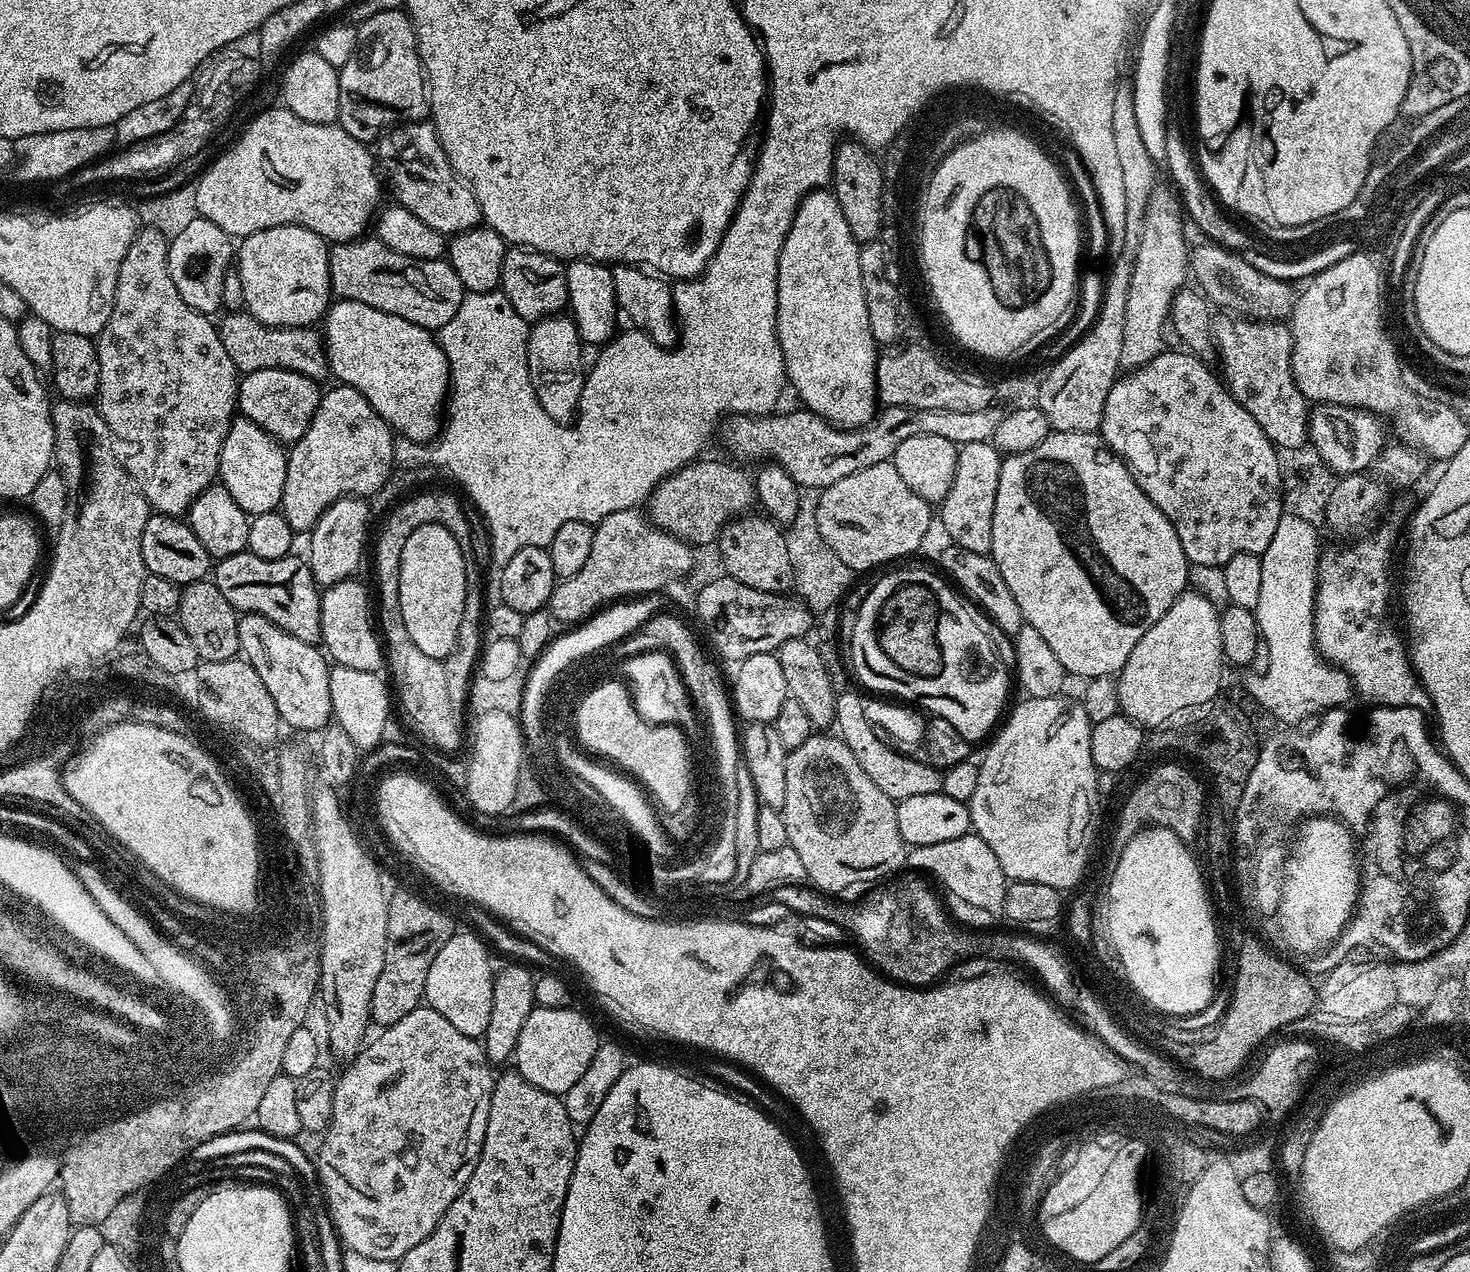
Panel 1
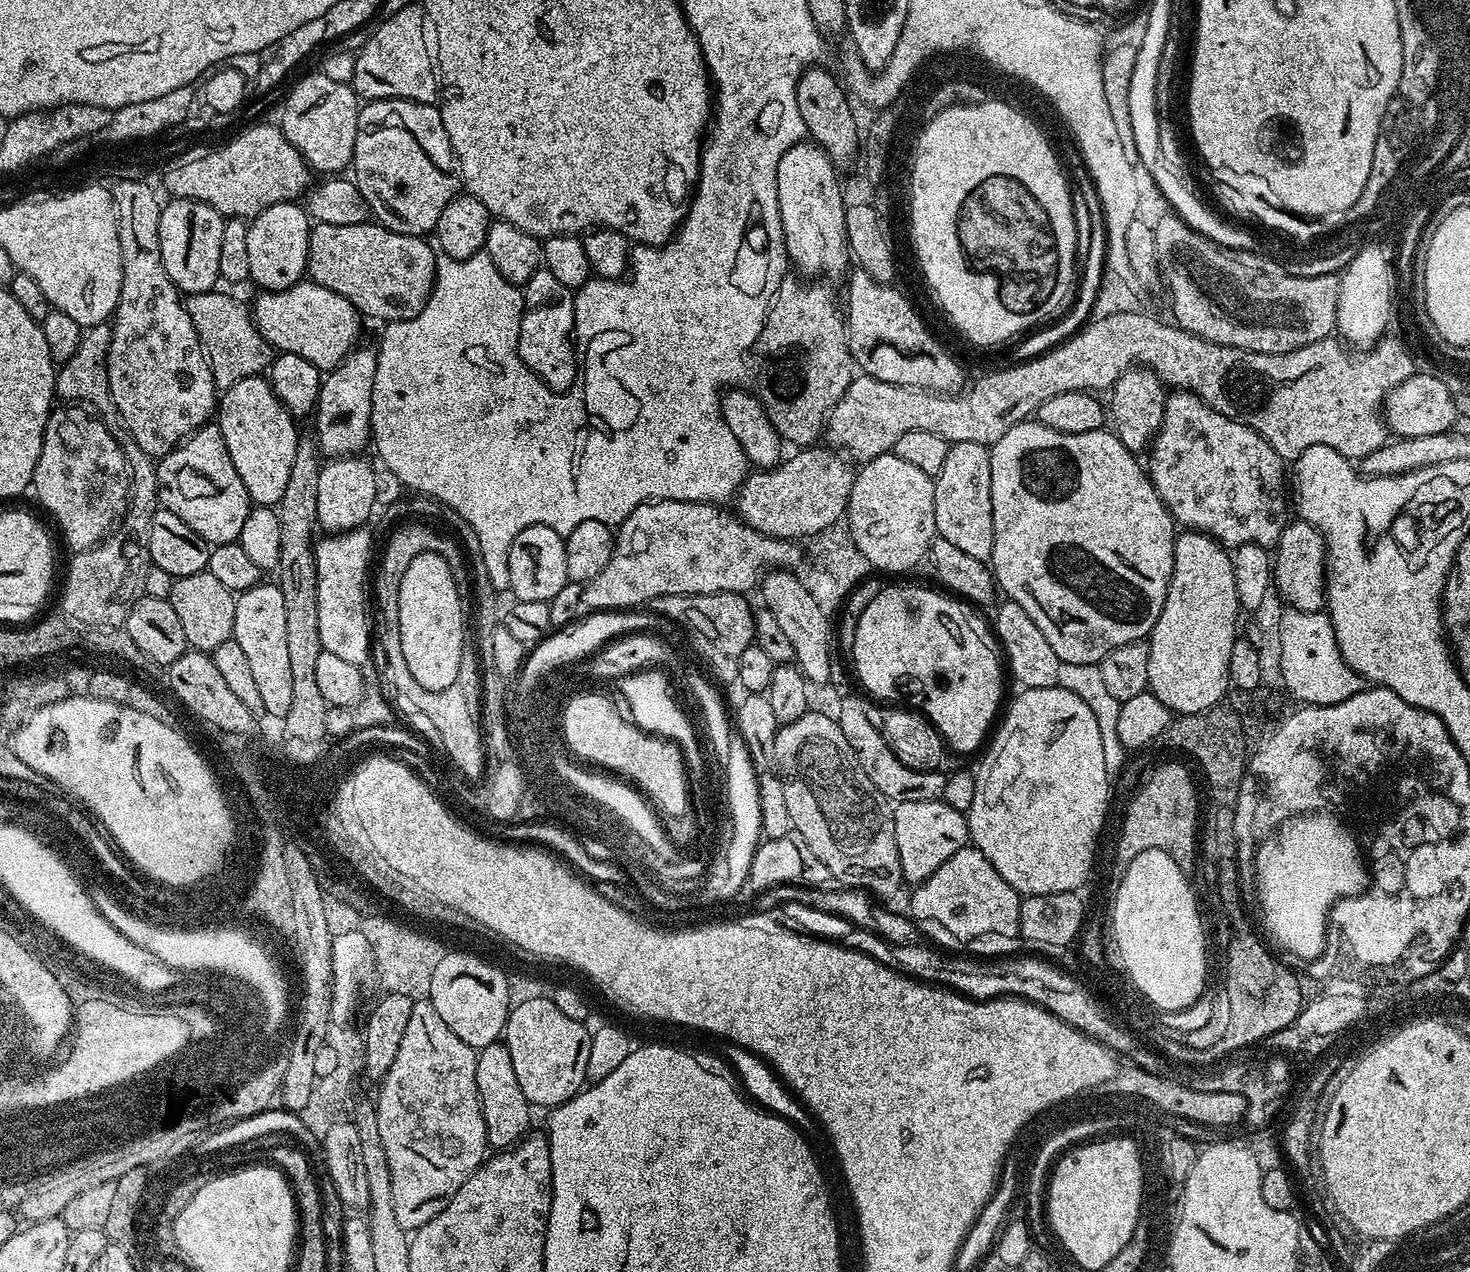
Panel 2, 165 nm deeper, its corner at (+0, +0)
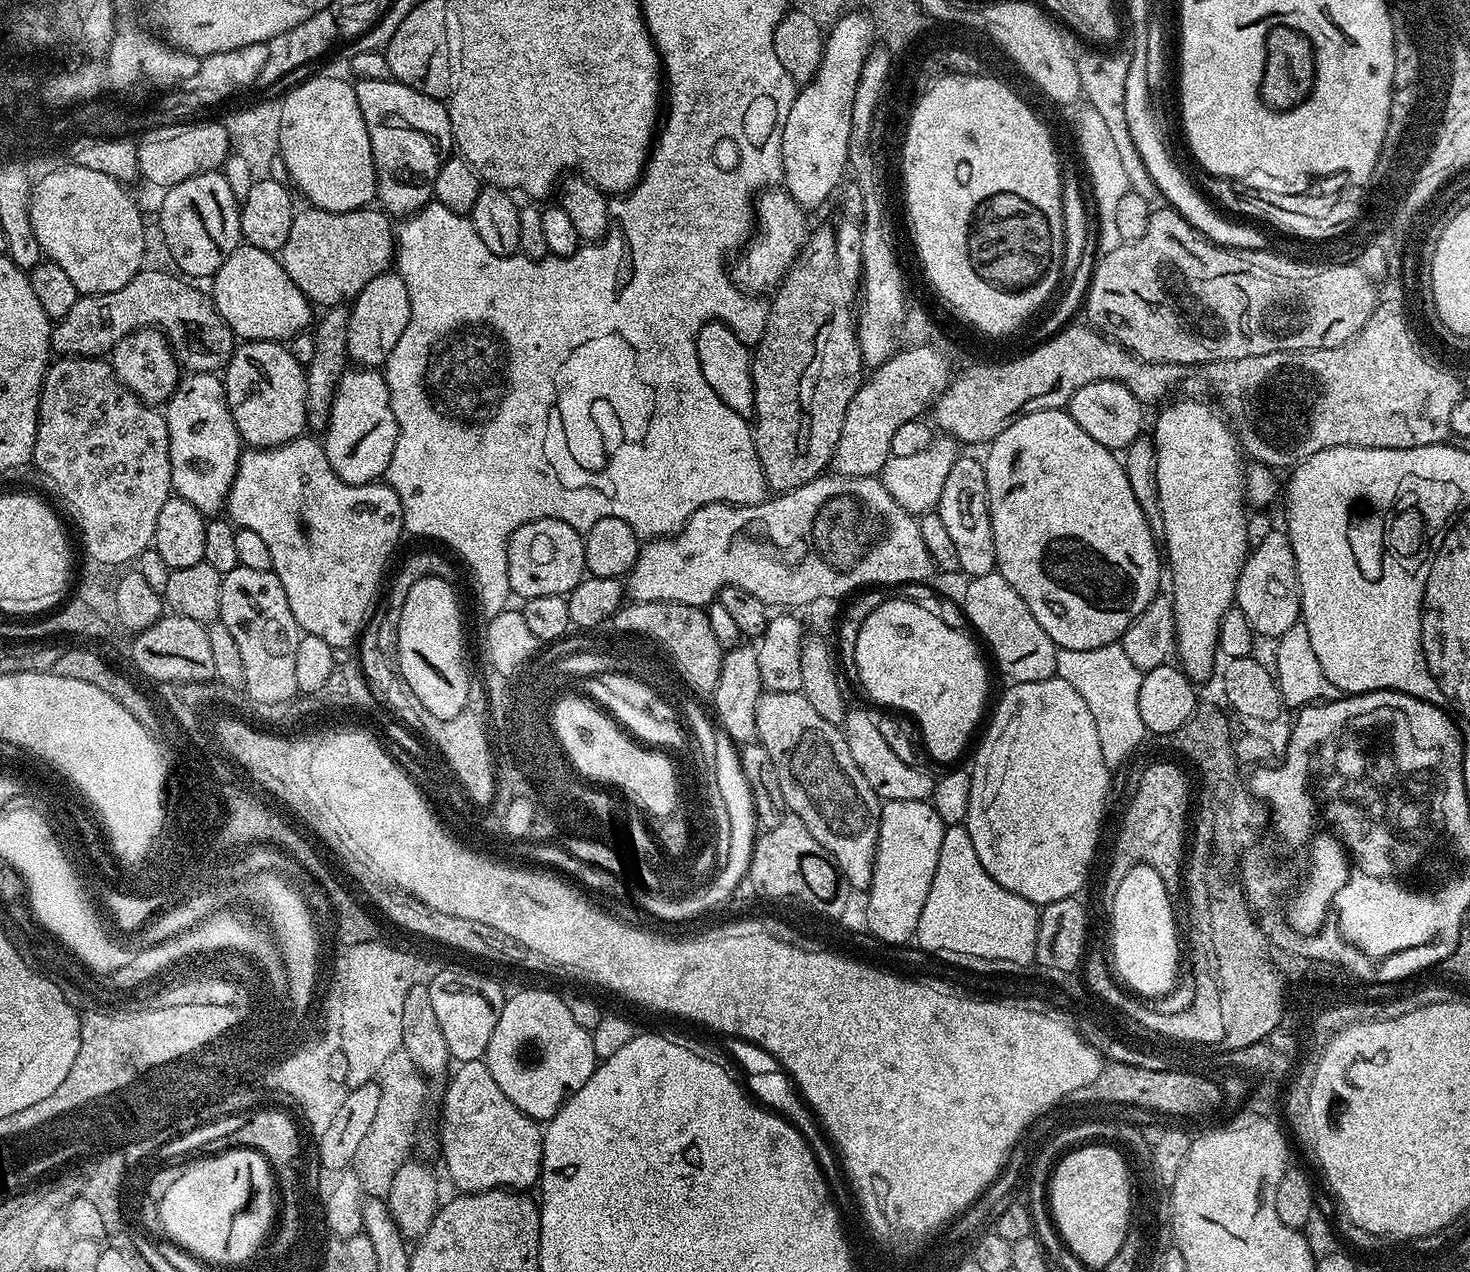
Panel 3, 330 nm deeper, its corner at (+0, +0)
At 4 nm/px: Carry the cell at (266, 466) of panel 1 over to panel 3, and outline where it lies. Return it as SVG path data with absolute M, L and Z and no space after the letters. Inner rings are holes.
M245 340L233 352L222 379L230 414L249 449L277 448L305 435L308 419L304 369L305 365L290 354L288 344L279 340Z

